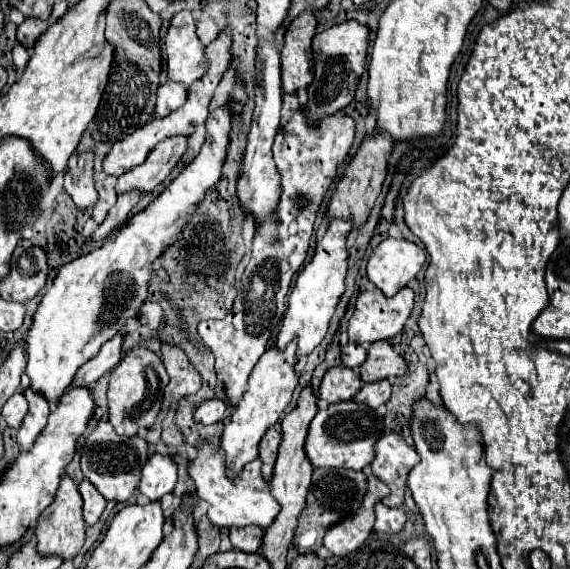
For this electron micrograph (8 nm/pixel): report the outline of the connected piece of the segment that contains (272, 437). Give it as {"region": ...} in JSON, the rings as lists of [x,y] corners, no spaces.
{"region":[[[269,428],[259,444],[259,458],[263,462],[261,474],[263,478],[269,482],[273,476],[273,468],[275,468],[275,460],[277,460],[277,450],[281,444],[281,434],[275,428]]]}

